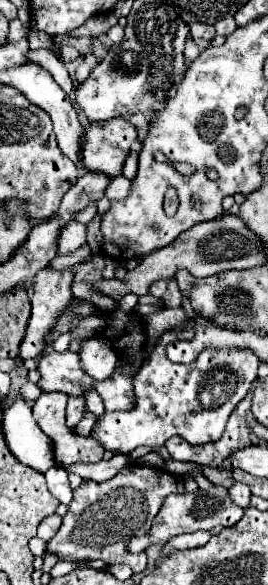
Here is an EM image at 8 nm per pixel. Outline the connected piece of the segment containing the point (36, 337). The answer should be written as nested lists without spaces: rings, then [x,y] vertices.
[[[47,265],[33,277],[33,297],[31,297],[33,311],[31,311],[25,339],[21,343],[21,351],[19,351],[21,359],[39,359],[43,355],[43,335],[47,335],[47,327],[51,327],[51,323],[55,323],[55,315],[59,315],[59,311],[63,311],[63,307],[67,307],[67,303],[73,299],[71,285],[73,285],[71,267],[55,271]]]

